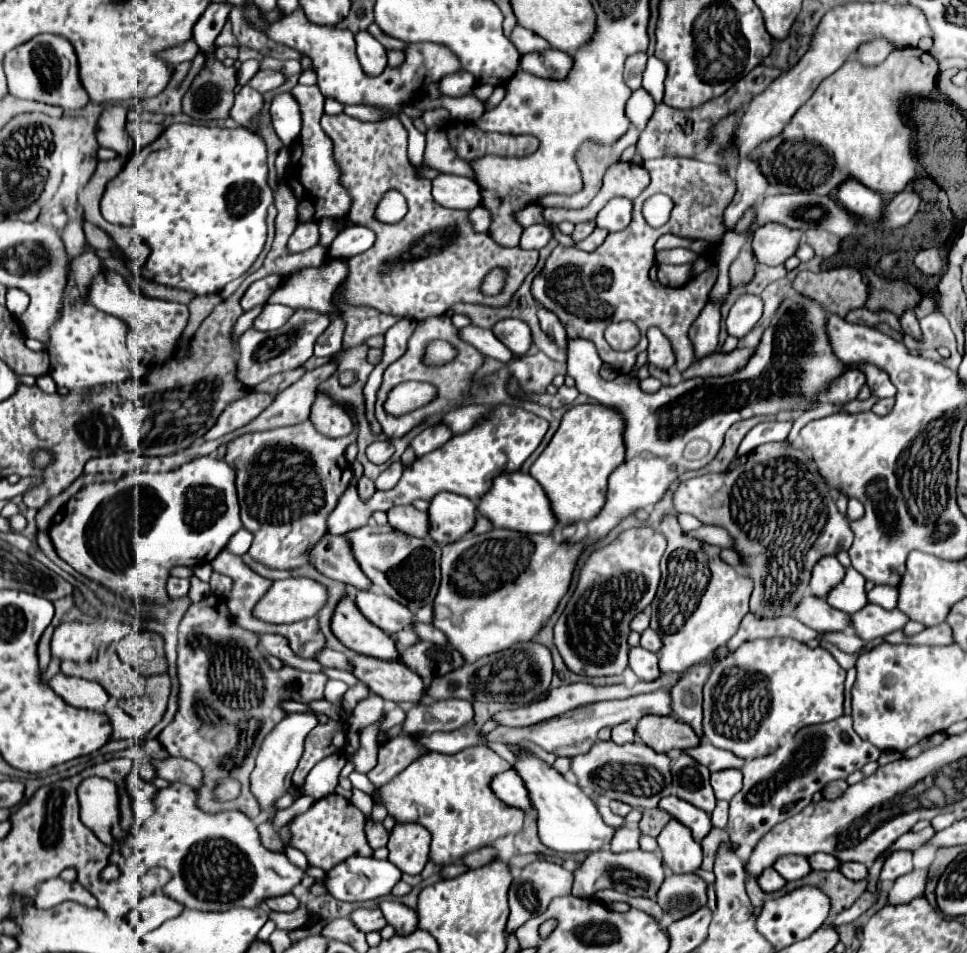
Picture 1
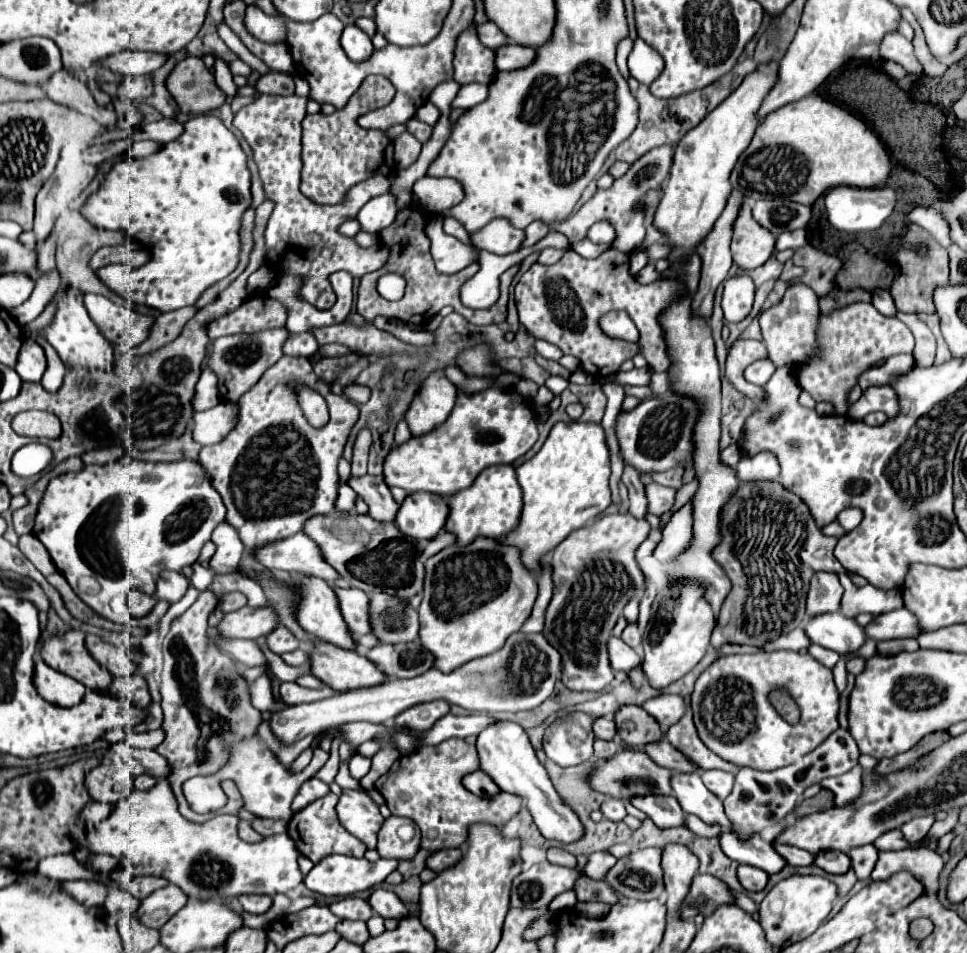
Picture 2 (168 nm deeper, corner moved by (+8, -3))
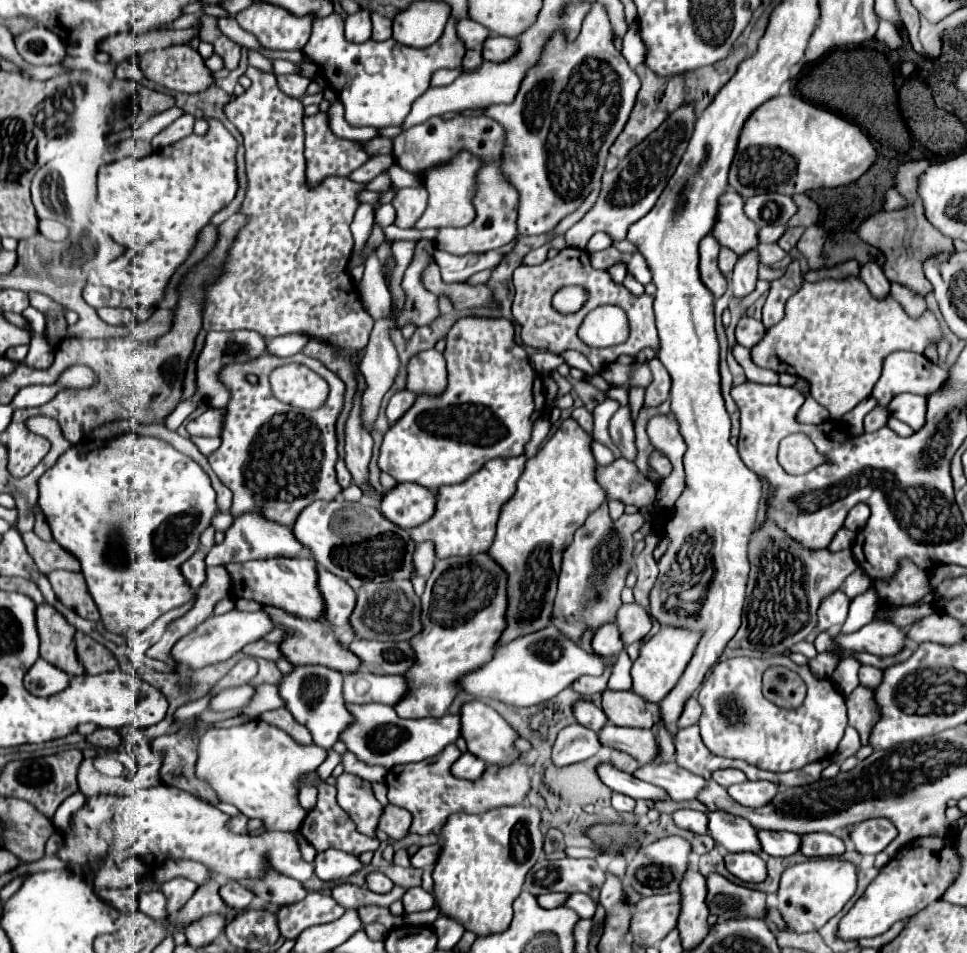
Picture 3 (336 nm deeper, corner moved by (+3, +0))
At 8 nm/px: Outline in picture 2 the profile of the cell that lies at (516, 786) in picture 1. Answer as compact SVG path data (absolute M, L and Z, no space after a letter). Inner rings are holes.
M475 770L475 772L465 774L463 776L463 786L469 792L473 792L473 794L477 794L481 798L489 798L489 796L495 796L499 792L497 784L485 772L481 772L481 770Z

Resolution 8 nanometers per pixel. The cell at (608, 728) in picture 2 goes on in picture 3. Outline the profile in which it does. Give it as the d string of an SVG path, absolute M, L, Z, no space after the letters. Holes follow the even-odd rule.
M578 701L578 703L574 705L574 715L576 715L576 721L578 721L578 723L586 725L588 729L592 729L592 731L596 731L596 733L598 733L602 727L606 727L606 723L608 723L608 717L606 717L606 713L602 711L602 707L598 707L598 705L590 703L590 701Z

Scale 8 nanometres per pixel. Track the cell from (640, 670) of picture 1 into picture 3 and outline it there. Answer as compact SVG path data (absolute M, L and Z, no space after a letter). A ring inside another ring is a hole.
M604 625L602 629L598 629L592 645L594 645L594 651L602 657L618 657L620 651L624 651L624 643L620 639L616 625Z

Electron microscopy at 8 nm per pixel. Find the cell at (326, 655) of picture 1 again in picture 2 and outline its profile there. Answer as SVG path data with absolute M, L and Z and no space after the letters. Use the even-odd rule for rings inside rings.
M297 648L297 650L293 650L293 652L283 654L281 658L283 658L283 662L289 664L289 666L299 666L299 664L305 664L305 662L309 660L309 654L305 654L301 648Z

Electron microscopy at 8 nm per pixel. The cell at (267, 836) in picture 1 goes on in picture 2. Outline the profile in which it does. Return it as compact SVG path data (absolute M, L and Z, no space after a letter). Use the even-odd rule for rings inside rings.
M247 820L239 822L239 838L247 840L247 842L259 842L261 840L261 836L251 828L251 824Z

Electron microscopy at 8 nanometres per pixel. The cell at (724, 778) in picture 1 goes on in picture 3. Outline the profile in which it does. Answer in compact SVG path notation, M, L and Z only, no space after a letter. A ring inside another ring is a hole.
M722 769L722 771L714 771L712 773L712 779L718 783L718 785L722 785L722 787L730 787L730 785L734 785L734 783L742 783L742 781L746 781L746 775L742 773L742 771L738 771L738 769Z

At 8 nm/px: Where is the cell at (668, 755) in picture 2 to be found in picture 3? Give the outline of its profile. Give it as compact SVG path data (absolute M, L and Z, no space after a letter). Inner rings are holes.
M606 725L606 729L602 729L598 737L604 747L626 751L640 763L652 763L660 755L654 731L656 729L630 729L630 727Z

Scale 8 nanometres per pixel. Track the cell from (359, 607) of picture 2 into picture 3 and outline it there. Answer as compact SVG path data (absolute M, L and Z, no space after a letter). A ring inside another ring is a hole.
M318 567L318 587L322 589L322 597L326 597L326 621L350 629L350 615L356 605L356 593L352 587L322 567Z

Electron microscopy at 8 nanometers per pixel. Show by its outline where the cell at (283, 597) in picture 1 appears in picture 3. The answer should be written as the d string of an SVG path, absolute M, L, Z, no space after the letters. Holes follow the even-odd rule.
M232 609L224 615L212 615L208 617L202 625L198 625L198 629L194 629L194 633L182 637L182 641L178 641L178 645L174 647L174 659L190 669L200 669L206 665L214 665L220 661L230 659L234 653L242 651L248 643L262 639L264 635L268 635L274 629L274 623L270 621L268 613L264 609L260 611L238 611Z

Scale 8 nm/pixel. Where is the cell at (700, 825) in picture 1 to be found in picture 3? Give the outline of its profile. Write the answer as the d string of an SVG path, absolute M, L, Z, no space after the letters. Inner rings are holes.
M610 763L598 765L598 775L600 775L602 783L608 785L612 791L628 795L632 799L646 799L646 801L652 801L652 803L660 803L660 801L668 799L668 793L664 789L658 789L650 783L642 783L634 775L618 771Z

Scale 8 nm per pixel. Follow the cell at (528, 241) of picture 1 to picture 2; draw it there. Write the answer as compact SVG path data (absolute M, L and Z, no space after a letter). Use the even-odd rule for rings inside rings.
M497 218L497 220L491 220L489 224L485 224L485 228L471 232L469 238L471 238L473 248L495 252L495 254L509 254L509 252L519 250L521 242L525 238L525 232L519 228L513 228L509 224L509 220Z

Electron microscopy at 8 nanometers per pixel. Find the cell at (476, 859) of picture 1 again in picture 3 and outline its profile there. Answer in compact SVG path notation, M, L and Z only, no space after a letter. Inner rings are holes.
M428 845L428 847L420 847L418 849L418 853L410 859L410 863L414 865L414 867L420 867L420 869L424 869L424 867L432 867L436 861L438 861L438 855L440 855L440 845Z

